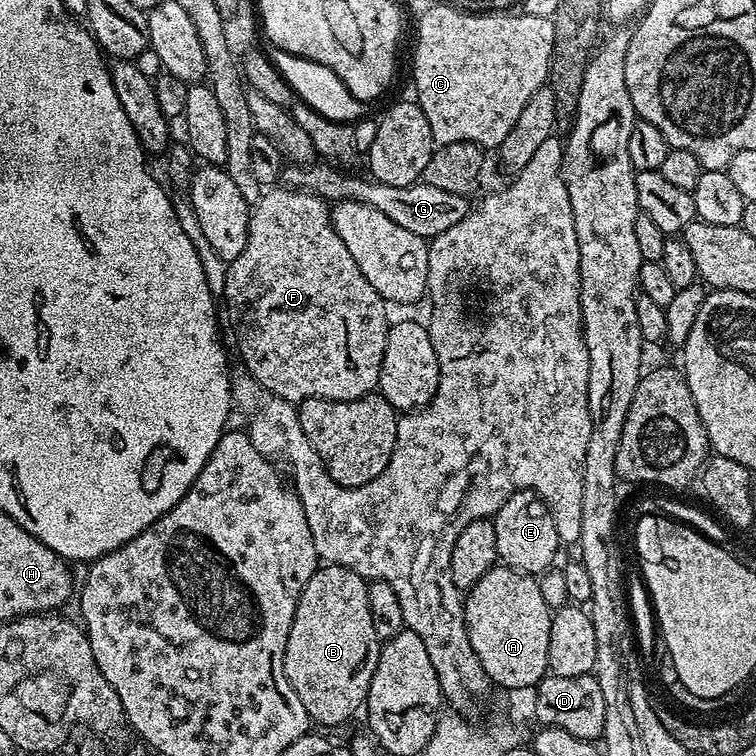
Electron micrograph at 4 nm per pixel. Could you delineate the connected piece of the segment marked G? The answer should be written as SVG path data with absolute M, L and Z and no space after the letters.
M313 162L311 164L285 163L280 172L279 183L285 188L293 188L295 192L313 192L325 202L337 202L339 200L357 200L366 203L386 214L391 221L398 223L411 233L431 238L442 234L442 230L450 230L462 218L466 218L470 207L469 197L450 194L450 190L438 190L438 186L430 186L423 182L417 182L399 188L398 186L386 186L382 182L364 176L351 176L351 171L341 170L332 164L325 162Z

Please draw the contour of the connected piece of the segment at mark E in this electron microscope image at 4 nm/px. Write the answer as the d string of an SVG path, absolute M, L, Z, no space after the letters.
M516 492L506 501L494 517L496 554L501 565L516 572L543 574L553 567L556 551L562 548L554 518L537 492Z

